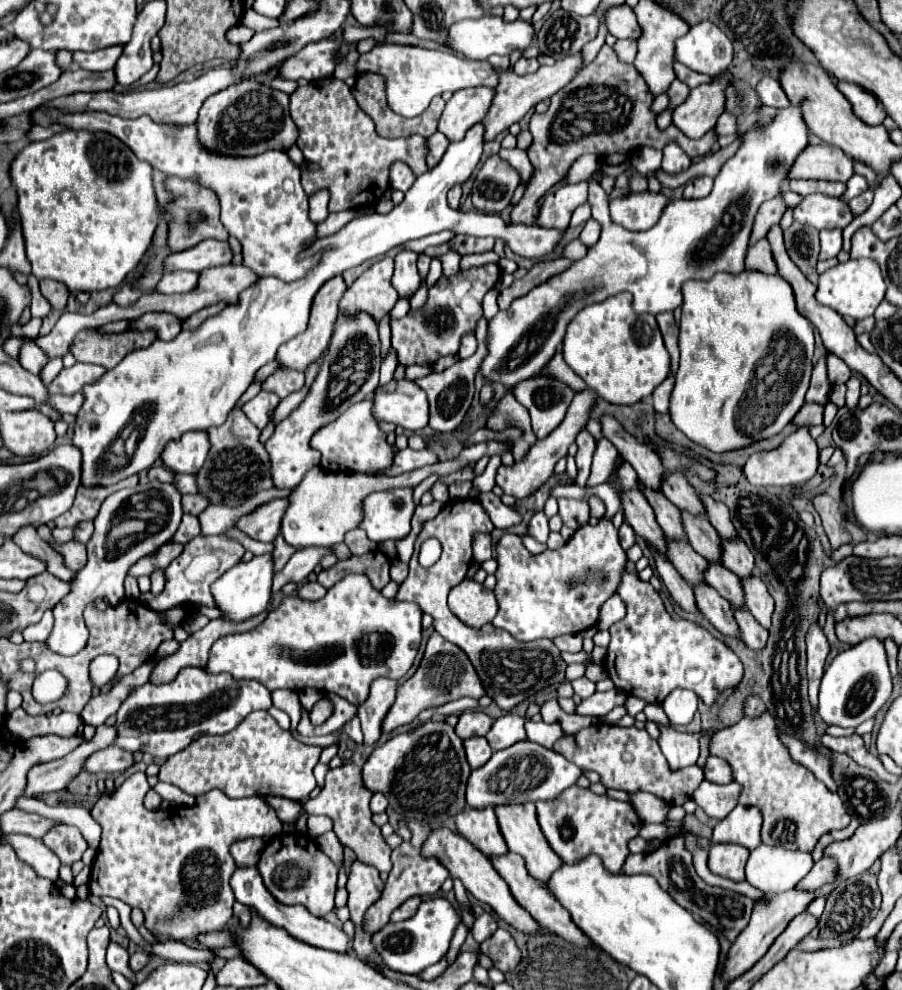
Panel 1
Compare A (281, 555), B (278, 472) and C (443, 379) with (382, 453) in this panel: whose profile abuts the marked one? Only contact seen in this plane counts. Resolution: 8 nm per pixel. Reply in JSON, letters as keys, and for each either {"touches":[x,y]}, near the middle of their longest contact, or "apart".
{"A":"apart","B":{"touches":[326,424]},"C":"apart"}

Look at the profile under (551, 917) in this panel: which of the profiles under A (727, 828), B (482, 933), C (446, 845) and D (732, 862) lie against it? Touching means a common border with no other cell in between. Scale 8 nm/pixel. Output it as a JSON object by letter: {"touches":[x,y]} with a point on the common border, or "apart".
{"A":"apart","B":"apart","C":{"touches":[514,897]},"D":"apart"}

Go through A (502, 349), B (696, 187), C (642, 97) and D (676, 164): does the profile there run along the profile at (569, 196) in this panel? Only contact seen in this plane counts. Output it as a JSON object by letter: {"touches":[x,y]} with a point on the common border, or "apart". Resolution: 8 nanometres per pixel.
{"A":{"touches":[587,191]},"B":"apart","C":{"touches":[537,213]},"D":"apart"}

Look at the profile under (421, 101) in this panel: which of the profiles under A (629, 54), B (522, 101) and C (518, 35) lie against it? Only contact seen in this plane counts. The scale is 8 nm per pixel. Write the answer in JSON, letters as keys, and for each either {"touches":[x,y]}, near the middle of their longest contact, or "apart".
{"A":"apart","B":{"touches":[499,79]},"C":{"touches":[465,57]}}

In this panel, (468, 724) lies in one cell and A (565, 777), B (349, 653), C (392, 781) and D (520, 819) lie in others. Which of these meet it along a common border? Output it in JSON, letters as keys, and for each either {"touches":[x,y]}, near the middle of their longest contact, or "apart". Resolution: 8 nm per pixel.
{"A":"apart","B":"apart","C":{"touches":[458,734]},"D":"apart"}

